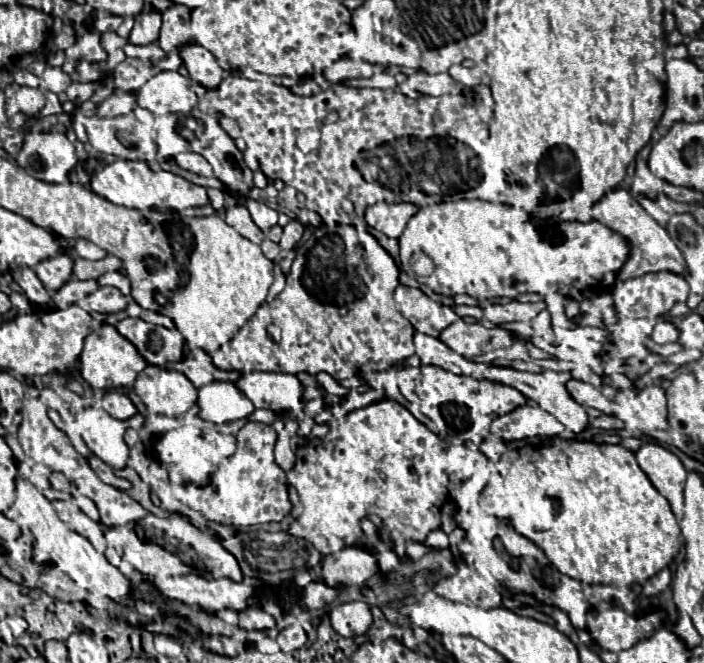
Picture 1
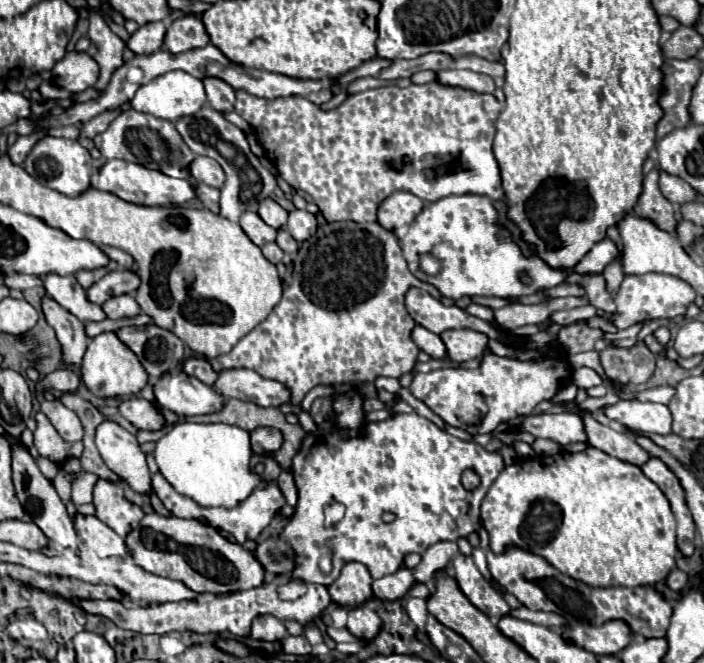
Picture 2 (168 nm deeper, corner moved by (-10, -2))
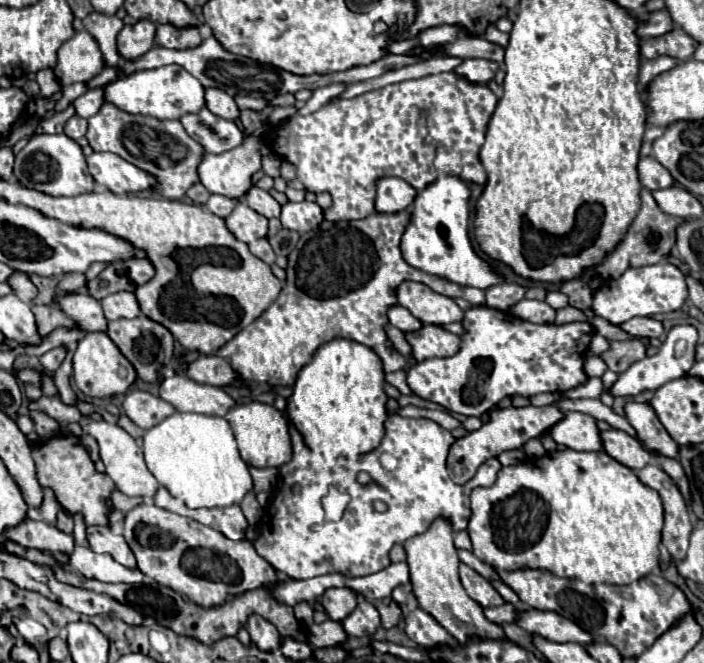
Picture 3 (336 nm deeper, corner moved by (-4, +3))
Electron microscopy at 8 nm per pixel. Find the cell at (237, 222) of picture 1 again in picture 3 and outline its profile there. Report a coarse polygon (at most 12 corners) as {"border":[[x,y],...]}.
{"border":[[240,201],[224,223],[244,243],[266,237],[268,219]]}

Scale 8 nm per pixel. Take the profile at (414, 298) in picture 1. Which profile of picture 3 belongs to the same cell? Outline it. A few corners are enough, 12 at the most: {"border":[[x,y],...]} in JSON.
{"border":[[404,281],[398,303],[430,325],[462,321],[454,299]]}

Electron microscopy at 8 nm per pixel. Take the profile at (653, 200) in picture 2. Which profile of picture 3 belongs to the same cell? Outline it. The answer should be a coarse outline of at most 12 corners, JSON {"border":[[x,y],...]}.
{"border":[[642,187],[642,207],[620,245],[594,273],[618,279],[656,265],[676,245],[680,217],[660,211]]}

